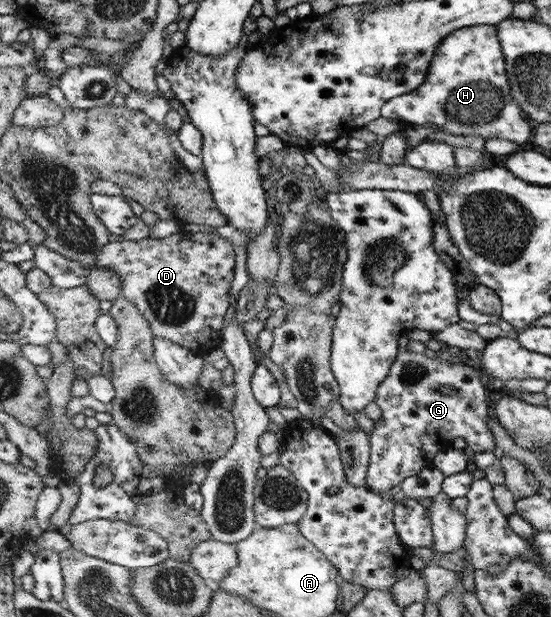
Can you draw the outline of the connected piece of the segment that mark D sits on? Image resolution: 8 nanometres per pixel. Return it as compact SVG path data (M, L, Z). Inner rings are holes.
M177 232L162 239L148 237L136 241L108 242L97 255L94 268L112 268L120 274L123 281L121 298L125 297L141 310L156 337L185 346L201 357L221 344L222 319L230 307L228 289L234 281L234 249L230 240L220 234L210 237L204 232Z

